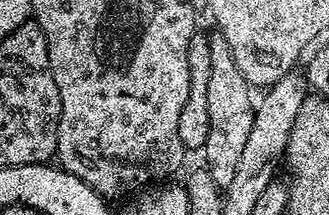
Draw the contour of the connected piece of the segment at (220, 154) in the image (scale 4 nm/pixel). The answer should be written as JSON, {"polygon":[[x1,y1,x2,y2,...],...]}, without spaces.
{"polygon":[[218,31,208,37,210,43,210,84,208,87,208,106,210,110,210,135,206,138,202,150,208,174,222,187,227,187,234,179,234,171,238,168,238,158,246,147,246,139,250,136,250,127,254,127,253,86,242,75,234,55,230,51,230,43]]}

